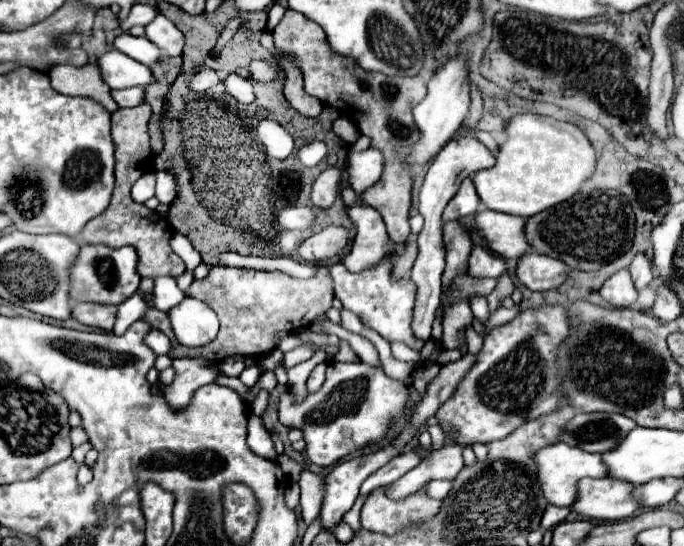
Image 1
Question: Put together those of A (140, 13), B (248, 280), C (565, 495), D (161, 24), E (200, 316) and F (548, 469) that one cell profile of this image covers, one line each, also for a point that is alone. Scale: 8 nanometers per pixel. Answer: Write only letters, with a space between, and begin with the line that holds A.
A
B
C F
D
E

